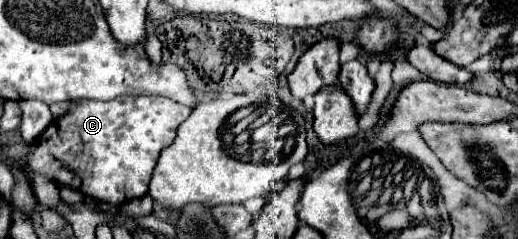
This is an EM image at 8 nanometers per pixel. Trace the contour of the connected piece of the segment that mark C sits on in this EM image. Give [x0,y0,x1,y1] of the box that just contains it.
[29,95,191,205]

